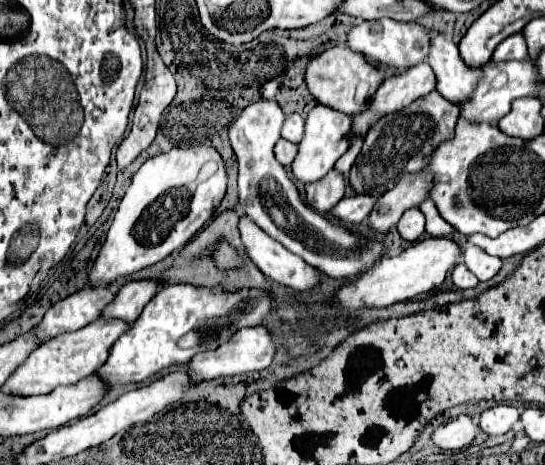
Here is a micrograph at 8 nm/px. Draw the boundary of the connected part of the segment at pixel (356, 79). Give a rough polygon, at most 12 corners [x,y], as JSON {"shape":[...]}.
{"shape":[[333,47],[305,71],[311,95],[357,115],[387,73]]}

